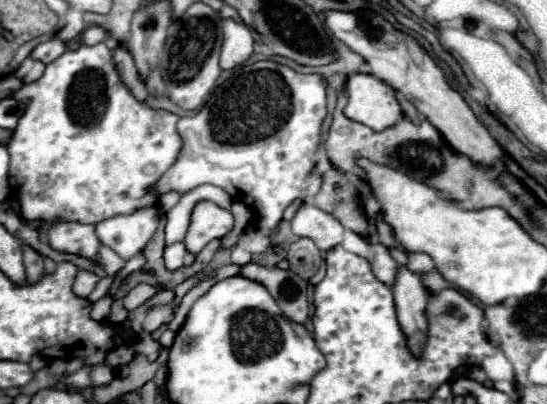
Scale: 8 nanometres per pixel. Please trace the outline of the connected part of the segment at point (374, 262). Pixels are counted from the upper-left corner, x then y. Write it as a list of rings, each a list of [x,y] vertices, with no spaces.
[[[370,245],[368,261],[378,281],[382,281],[388,287],[394,285],[394,273],[398,273],[398,263],[390,257],[390,251],[384,245]]]

